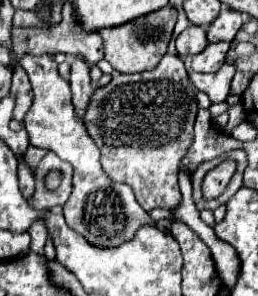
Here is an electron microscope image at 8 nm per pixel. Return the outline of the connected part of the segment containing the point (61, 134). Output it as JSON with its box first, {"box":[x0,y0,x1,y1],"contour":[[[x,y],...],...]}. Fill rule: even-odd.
{"box":[20,54,156,248],"contour":[[[26,54],[20,60],[20,66],[26,70],[32,90],[34,90],[34,104],[26,114],[24,128],[30,136],[30,144],[42,150],[56,152],[62,160],[70,162],[74,168],[72,178],[72,194],[64,204],[64,218],[66,224],[82,234],[92,246],[98,248],[114,248],[134,238],[140,226],[156,226],[156,222],[148,216],[148,212],[136,202],[134,192],[126,184],[114,184],[108,174],[100,166],[100,152],[94,140],[88,136],[84,124],[76,118],[72,106],[72,92],[70,84],[60,78],[58,64],[52,56],[33,56]]]}

